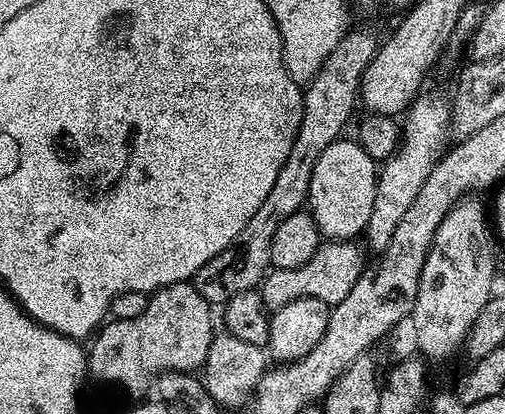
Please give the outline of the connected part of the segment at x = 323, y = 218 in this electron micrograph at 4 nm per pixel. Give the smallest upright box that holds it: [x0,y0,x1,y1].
[307,140,376,240]

